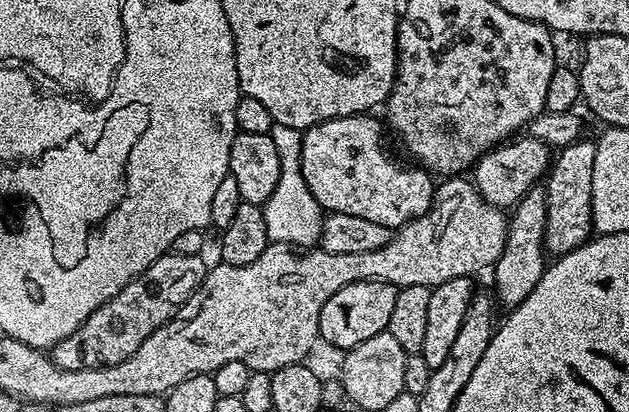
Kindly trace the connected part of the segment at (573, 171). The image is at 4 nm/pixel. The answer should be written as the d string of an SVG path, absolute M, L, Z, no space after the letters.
M581 138L572 145L559 149L546 173L543 190L546 194L545 253L553 257L564 256L582 246L593 235L592 191L594 190L594 158L596 140Z

